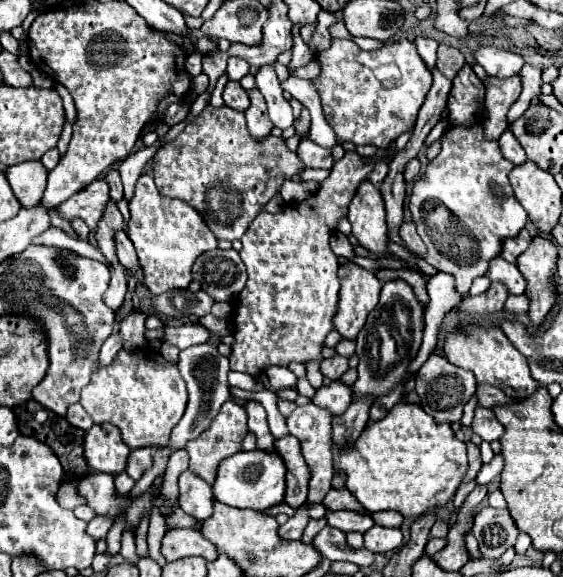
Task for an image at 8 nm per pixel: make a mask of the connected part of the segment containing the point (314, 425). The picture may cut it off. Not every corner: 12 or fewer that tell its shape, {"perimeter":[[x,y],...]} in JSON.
{"perimeter":[[313,401],[287,417],[311,469],[309,503],[331,489],[331,413]]}

